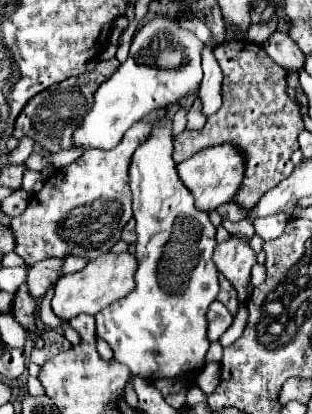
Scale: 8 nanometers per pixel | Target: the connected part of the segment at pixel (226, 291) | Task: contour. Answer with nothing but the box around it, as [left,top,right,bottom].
[216,274,238,316]

